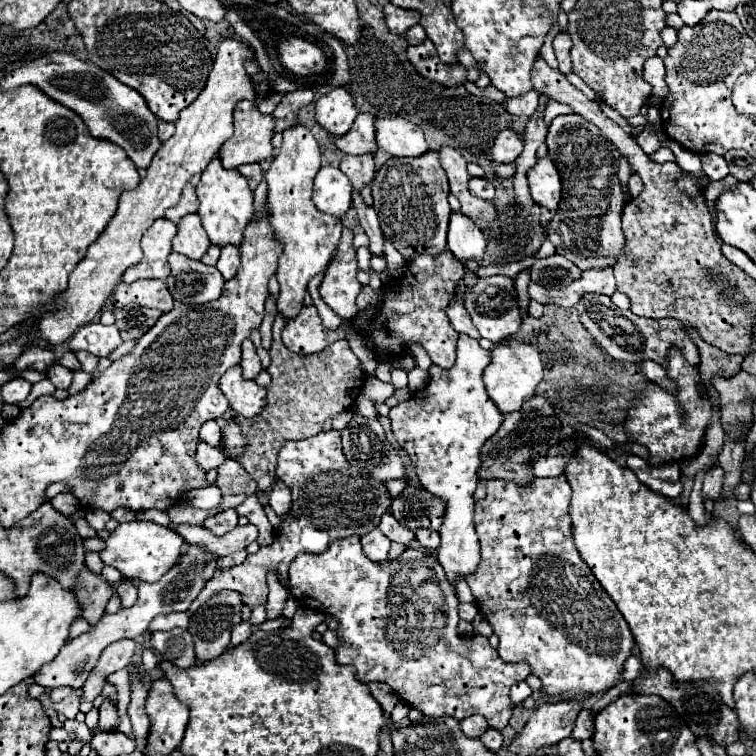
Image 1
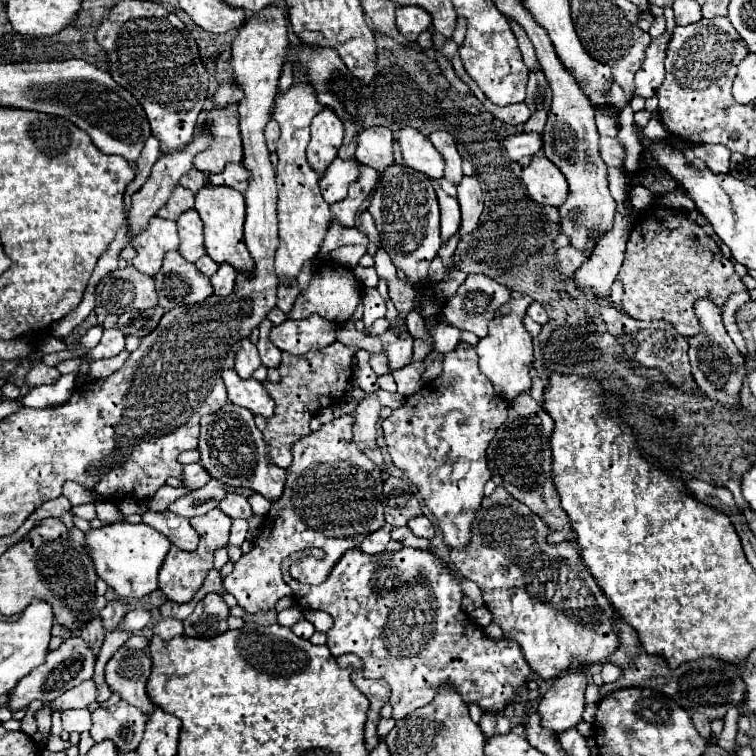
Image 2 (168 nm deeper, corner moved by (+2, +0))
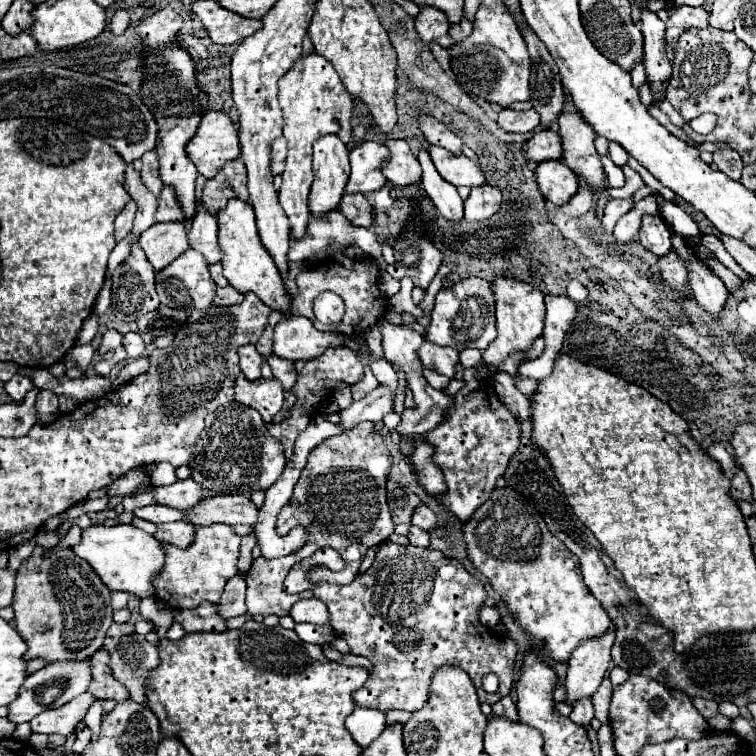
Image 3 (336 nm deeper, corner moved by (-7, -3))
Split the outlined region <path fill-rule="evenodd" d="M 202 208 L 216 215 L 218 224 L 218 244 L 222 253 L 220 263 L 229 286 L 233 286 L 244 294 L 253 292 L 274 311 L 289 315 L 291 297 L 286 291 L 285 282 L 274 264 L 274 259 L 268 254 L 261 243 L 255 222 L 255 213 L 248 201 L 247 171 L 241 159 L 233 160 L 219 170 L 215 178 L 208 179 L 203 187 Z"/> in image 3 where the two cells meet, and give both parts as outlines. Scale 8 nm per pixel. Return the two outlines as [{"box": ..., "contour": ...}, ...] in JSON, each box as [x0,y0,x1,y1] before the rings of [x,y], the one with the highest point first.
[{"box":[199,159,248,215],"contour":[[[236,159],[224,165],[215,178],[206,181],[203,189],[199,204],[211,214],[216,215],[225,208],[230,199],[248,201],[247,171],[242,160]]]},{"box":[216,199,291,315],"contour":[[[240,199],[228,200],[226,207],[216,214],[218,224],[218,244],[222,253],[220,263],[229,286],[233,286],[244,294],[253,292],[274,311],[289,315],[291,297],[286,291],[285,282],[274,264],[274,259],[268,254],[261,243],[255,222],[255,213],[251,204]]]}]

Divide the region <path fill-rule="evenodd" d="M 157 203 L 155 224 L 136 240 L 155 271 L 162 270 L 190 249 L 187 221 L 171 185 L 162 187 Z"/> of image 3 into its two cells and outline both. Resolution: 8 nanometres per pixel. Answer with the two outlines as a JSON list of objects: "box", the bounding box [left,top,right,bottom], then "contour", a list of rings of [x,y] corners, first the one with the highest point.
[{"box":[155,184,187,224],"contour":[[[169,184],[162,187],[162,191],[157,196],[157,211],[155,222],[180,222],[187,224],[183,216],[183,210],[178,202],[177,193]]]},{"box":[136,221,190,271],"contour":[[[170,221],[155,222],[142,232],[136,241],[155,271],[162,270],[190,249],[187,229],[185,223]]]}]

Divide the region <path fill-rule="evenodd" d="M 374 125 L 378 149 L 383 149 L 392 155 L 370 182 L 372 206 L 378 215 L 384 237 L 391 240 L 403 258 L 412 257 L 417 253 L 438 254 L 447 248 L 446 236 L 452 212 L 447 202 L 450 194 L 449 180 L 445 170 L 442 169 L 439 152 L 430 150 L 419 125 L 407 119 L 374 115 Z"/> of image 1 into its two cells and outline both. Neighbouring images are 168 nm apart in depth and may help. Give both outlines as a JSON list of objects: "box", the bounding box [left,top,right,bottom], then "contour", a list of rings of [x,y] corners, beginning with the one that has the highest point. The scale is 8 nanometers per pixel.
[{"box":[374,115,430,157],"contour":[[[374,115],[375,141],[394,157],[417,157],[430,150],[419,125],[399,117]]]},{"box":[372,150,451,258],"contour":[[[429,150],[417,157],[394,157],[376,172],[372,182],[372,206],[384,237],[388,237],[403,258],[417,253],[438,254],[447,248],[446,236],[451,217],[447,198],[449,180],[439,160],[439,152]]]}]

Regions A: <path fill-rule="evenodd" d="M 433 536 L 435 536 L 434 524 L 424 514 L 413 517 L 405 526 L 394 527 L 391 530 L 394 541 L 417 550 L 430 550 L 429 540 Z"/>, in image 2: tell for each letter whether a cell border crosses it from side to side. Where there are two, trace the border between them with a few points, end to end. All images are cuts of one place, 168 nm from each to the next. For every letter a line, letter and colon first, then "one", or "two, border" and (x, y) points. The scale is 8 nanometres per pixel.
A: two, border (407, 524), (415, 534), (423, 536), (428, 540)

